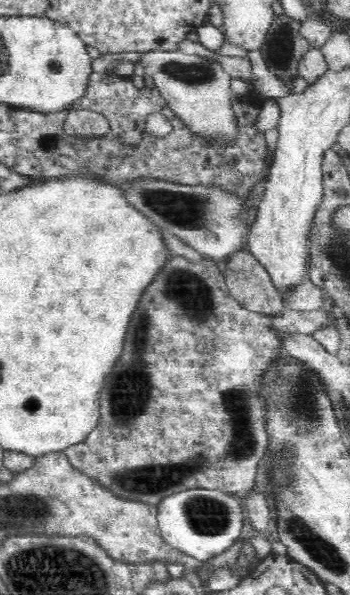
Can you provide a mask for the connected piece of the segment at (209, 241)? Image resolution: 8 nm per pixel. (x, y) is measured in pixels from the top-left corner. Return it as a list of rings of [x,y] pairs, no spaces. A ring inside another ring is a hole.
[[[134,177],[121,189],[130,197],[127,199],[129,206],[134,207],[142,217],[152,222],[158,230],[176,236],[203,257],[219,261],[244,249],[244,239],[248,233],[244,210],[239,201],[222,190],[182,186],[148,177]]]

